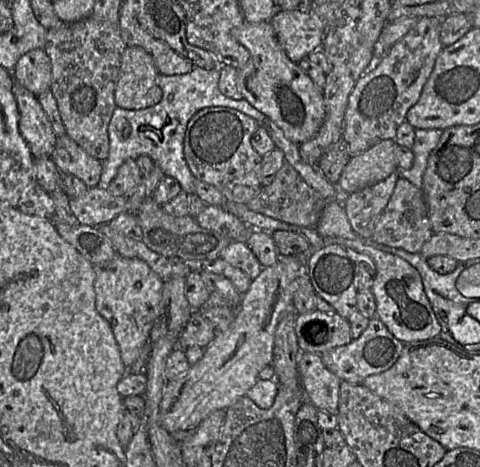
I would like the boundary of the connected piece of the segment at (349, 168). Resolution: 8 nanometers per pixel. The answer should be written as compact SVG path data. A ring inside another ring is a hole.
M386 139L351 156L337 181L338 186L352 193L387 178L398 169L396 147L394 139Z

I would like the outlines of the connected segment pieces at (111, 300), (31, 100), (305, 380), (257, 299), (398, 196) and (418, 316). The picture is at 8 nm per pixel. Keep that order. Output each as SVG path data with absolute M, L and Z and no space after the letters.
M116 255L110 261L93 266L96 309L110 323L122 362L129 370L148 342L153 324L160 316L164 282L145 261L138 258Z
M17 82L12 87L19 110L19 131L35 160L51 157L58 137L45 114L38 96Z
M301 352L298 371L306 398L318 409L337 414L342 380L324 365L321 355Z
M313 251L296 255L280 255L276 264L263 268L249 289L242 294L235 319L204 348L203 357L175 380L168 381L163 389L160 403L160 423L169 433L196 428L208 415L217 410L226 410L259 381L259 372L269 366L273 359L274 334L280 319L287 313L296 313L293 304L296 279L307 274L307 258Z
M404 178L397 179L393 194L381 213L370 239L384 246L400 248L410 253L420 253L424 243L433 234L422 188Z
M364 244L360 252L368 255L375 263L376 273L371 291L376 301L376 317L400 341L407 343L438 337L442 326L424 291L419 271L404 259Z

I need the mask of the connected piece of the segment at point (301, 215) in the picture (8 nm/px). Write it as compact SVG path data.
M286 163L276 173L274 180L262 186L259 193L246 206L249 210L300 227L315 227L327 204L317 191L309 186L297 170Z

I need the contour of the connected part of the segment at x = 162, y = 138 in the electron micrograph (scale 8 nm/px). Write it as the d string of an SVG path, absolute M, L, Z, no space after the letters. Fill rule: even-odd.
M198 67L185 74L159 74L155 79L163 93L159 103L140 110L128 110L116 106L108 127L109 153L102 161L99 186L106 188L115 178L119 167L127 160L136 160L141 155L147 155L165 176L173 177L180 183L182 191L193 194L196 181L199 180L191 173L183 152L184 135L192 116L204 108L227 107L252 117L260 124L266 118L246 100L234 100L223 95L218 87L219 76L218 68L207 70Z

